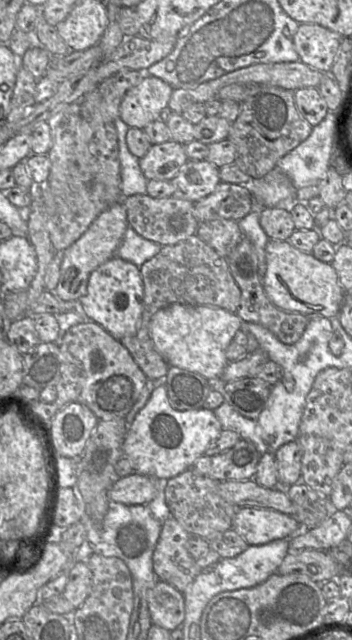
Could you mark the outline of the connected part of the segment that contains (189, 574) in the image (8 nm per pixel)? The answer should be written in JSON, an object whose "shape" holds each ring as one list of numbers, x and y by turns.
{"shape":[[172,515,166,517,152,557,157,577,182,593,201,572,187,550,189,537,190,534]]}

